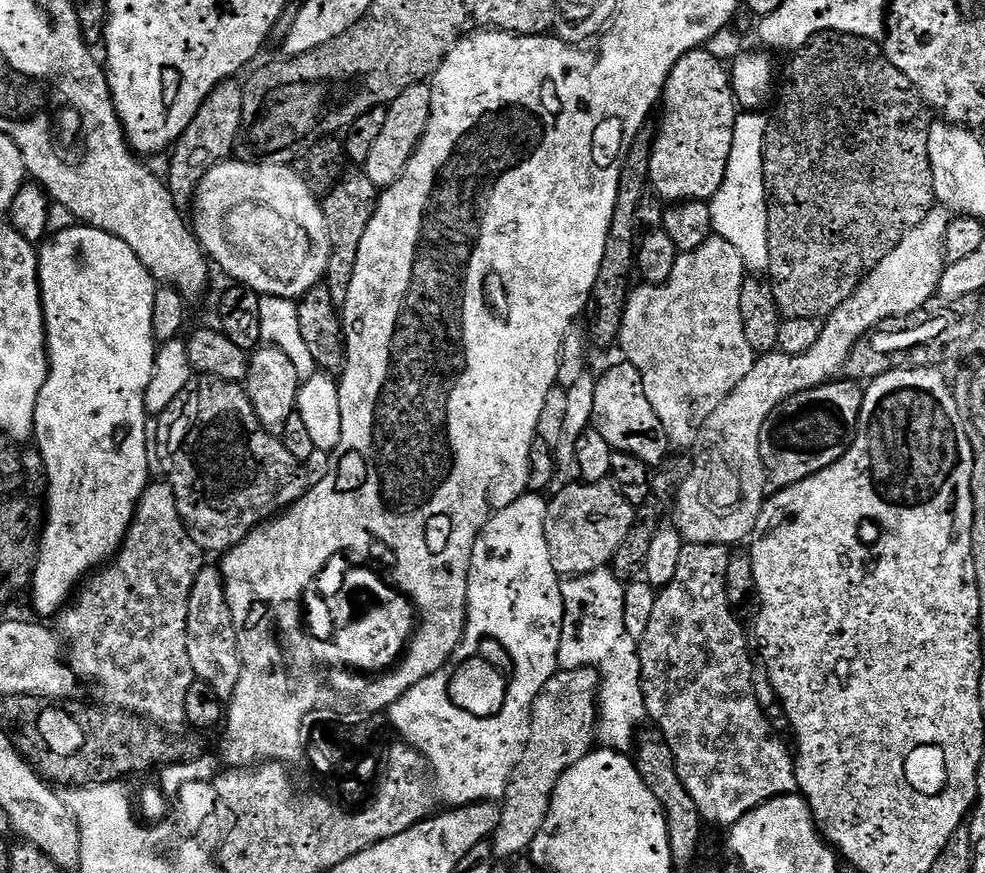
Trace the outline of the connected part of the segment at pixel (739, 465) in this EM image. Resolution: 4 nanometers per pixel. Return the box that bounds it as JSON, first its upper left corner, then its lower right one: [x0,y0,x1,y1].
[674,206,949,546]

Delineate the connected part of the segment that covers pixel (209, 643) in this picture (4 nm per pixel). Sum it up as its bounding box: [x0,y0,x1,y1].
[186,567,240,702]

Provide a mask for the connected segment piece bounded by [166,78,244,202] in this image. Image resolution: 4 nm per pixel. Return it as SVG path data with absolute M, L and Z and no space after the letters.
M239 79L223 80L212 93L204 99L198 114L194 114L194 122L186 126L186 130L171 149L172 161L168 164L166 183L172 196L178 202L191 201L196 195L196 188L202 178L215 164L223 164L233 155L242 122L242 102L244 89Z

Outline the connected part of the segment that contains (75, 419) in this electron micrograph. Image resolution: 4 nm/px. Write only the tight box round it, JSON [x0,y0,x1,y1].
[30,226,158,617]

